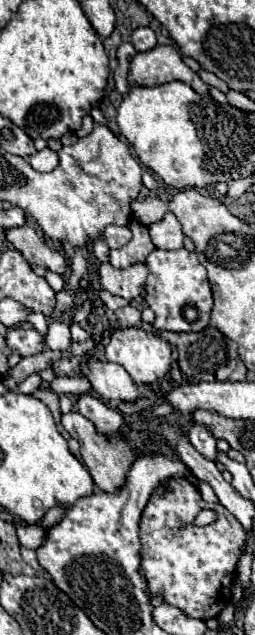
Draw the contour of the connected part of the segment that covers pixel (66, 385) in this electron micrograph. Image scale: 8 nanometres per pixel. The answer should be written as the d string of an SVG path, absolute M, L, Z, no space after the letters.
M60 376L50 384L50 388L56 394L68 394L68 396L82 396L92 392L92 384L80 376Z

